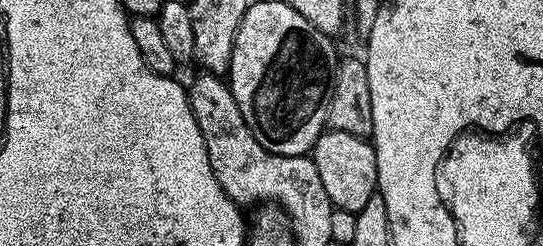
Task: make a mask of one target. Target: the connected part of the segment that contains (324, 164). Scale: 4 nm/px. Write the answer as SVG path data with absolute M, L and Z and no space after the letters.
M325 130L317 138L310 155L314 166L318 166L318 178L322 178L322 187L333 209L357 213L372 196L377 195L376 149L365 137Z

